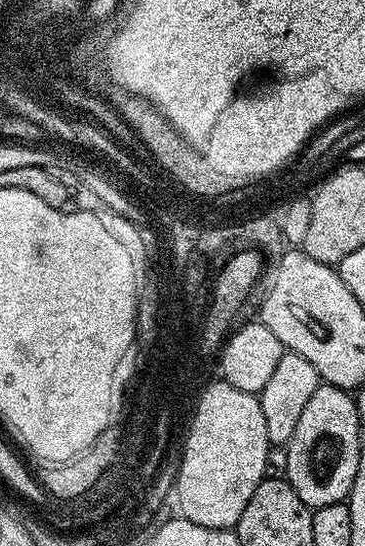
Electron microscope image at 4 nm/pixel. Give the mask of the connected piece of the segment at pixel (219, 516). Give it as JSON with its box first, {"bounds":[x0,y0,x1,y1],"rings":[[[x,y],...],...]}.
{"bounds":[175,386,271,530],"rings":[[[212,386],[200,406],[197,426],[191,430],[189,456],[183,457],[181,470],[177,474],[175,497],[181,505],[180,513],[187,520],[203,524],[203,528],[233,530],[239,516],[243,516],[243,508],[247,508],[247,500],[251,500],[255,488],[259,488],[261,479],[267,474],[271,445],[267,436],[267,420],[263,420],[261,399],[256,393],[240,395],[236,390],[230,390],[229,386]]]}

